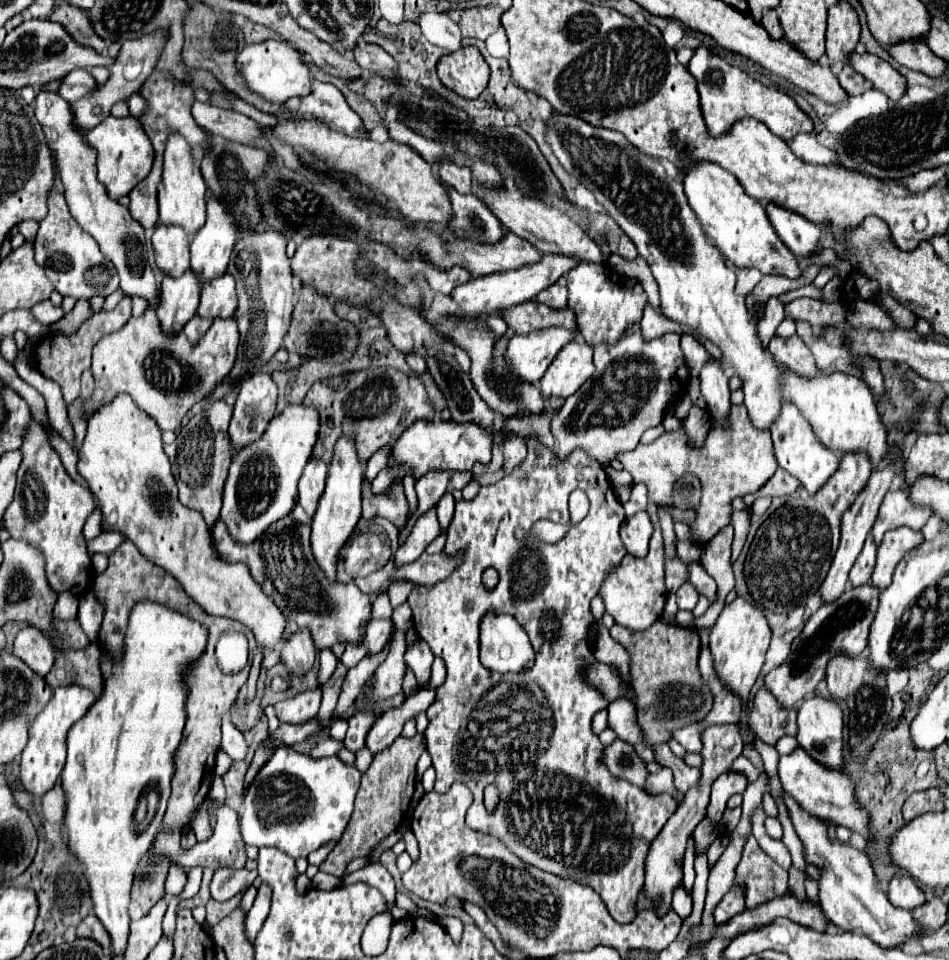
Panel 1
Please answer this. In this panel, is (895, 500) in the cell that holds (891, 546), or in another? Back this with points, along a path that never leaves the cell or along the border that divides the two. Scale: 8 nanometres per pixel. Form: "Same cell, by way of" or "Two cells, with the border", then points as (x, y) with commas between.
Two cells, with the border (878, 545), (881, 544), (883, 536), (888, 531), (897, 528), (906, 527), (906, 529), (911, 529), (915, 532), (921, 531)

